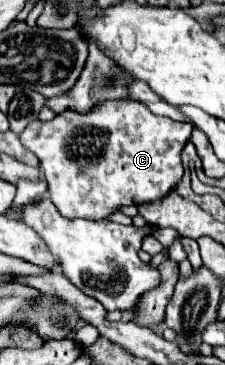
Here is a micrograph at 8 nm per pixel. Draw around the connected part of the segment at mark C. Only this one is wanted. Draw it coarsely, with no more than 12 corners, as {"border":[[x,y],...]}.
{"border":[[143,103],[35,119],[63,217],[101,221],[183,177],[193,127]]}

